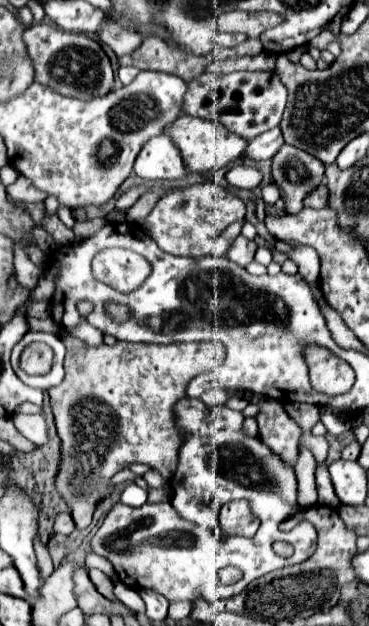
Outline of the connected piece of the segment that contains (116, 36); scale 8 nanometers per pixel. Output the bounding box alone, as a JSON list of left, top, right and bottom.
[99,22,143,56]

